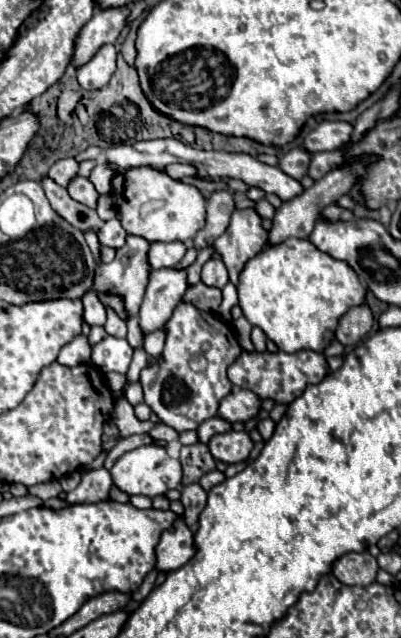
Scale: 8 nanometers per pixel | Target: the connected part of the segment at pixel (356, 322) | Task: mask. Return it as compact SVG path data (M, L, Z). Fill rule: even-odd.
M361 303L357 307L351 307L339 319L335 337L343 345L353 347L353 345L357 345L371 331L371 325L373 325L373 313L371 313L371 309L369 309L367 303Z

